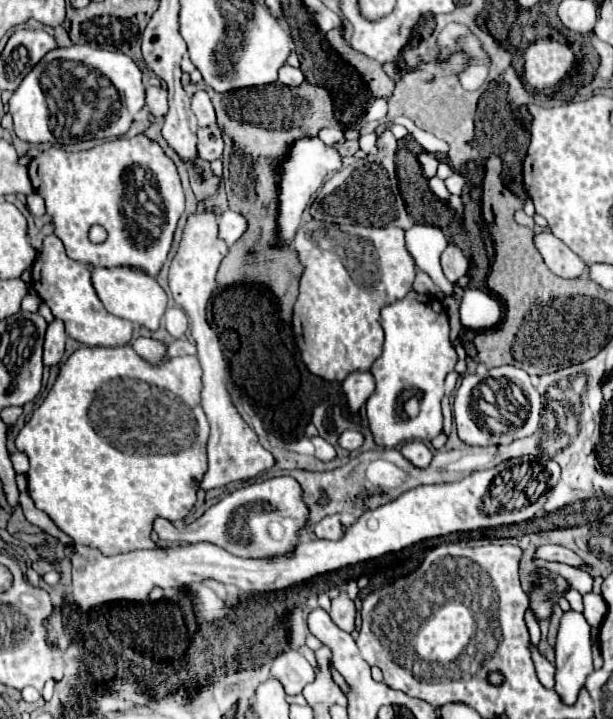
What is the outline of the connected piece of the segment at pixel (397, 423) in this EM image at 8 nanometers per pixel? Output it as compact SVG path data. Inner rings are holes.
M409 291L401 301L387 305L381 311L381 327L385 331L385 345L381 357L371 365L369 373L375 379L375 391L367 399L367 421L373 441L379 447L397 447L407 441L429 443L443 431L441 397L445 375L453 371L457 353L449 343L447 311L433 295ZM415 389L419 395L417 417L397 419L395 401L403 391Z

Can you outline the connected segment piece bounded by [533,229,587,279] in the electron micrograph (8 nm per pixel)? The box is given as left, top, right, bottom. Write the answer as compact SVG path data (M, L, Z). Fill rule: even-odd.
M547 229L537 231L533 241L535 241L535 247L541 253L543 261L555 275L569 279L569 277L579 277L587 271L587 263L581 261L565 243L561 243L557 237L553 237L551 231L547 231Z

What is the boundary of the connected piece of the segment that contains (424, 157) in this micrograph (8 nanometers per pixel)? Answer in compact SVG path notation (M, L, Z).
M421 149L421 151L417 153L417 159L419 159L421 167L423 167L423 173L425 173L427 177L433 177L435 171L437 171L437 159L435 159L429 151L425 151L425 149Z

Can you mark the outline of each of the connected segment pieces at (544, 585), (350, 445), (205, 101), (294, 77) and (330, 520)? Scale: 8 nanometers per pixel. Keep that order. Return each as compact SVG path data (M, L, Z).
M541 573L529 575L527 597L529 597L529 607L531 607L537 621L549 619L553 615L555 595L557 595L557 585L551 577L541 575Z
M343 431L339 433L339 445L347 451L355 451L357 447L361 447L363 443L363 435L357 431Z
M197 91L191 99L191 109L199 119L199 127L207 127L215 123L215 111L211 105L211 99L207 95L207 91Z
M283 65L283 67L279 69L279 81L281 81L283 85L297 87L297 85L303 83L303 73L301 73L301 69L297 69L297 67Z
M327 515L315 525L315 535L321 539L341 539L345 535L345 527L339 521L339 515Z

